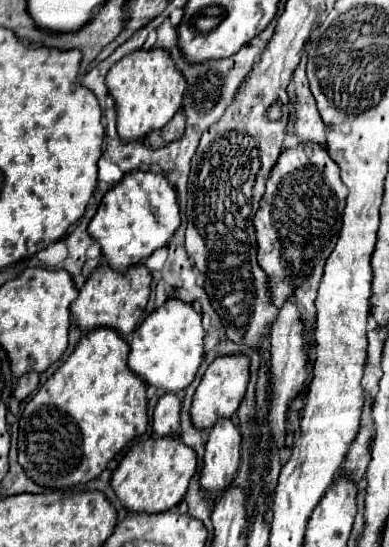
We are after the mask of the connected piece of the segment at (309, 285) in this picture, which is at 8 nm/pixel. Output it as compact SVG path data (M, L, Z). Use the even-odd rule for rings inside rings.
M302 142L280 154L266 180L264 204L260 204L260 210L254 216L258 264L270 278L272 302L278 308L284 300L296 302L308 330L314 326L316 318L314 300L324 262L330 256L342 226L346 194L338 164L328 156L326 148L316 142Z

